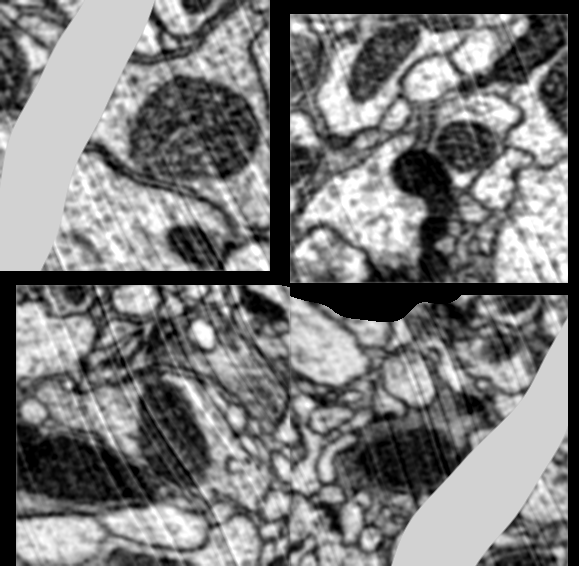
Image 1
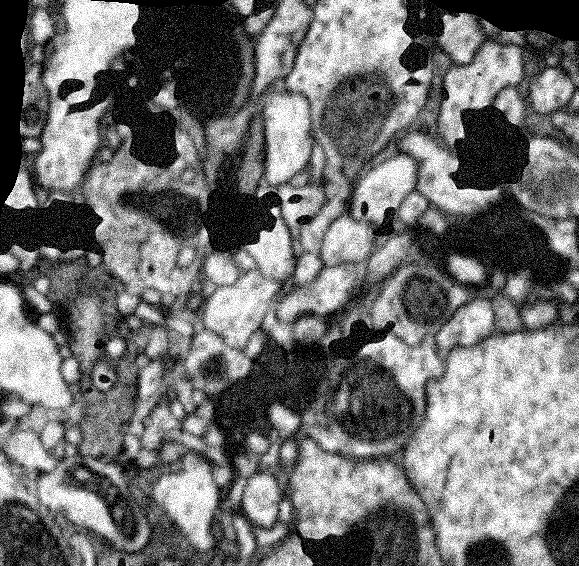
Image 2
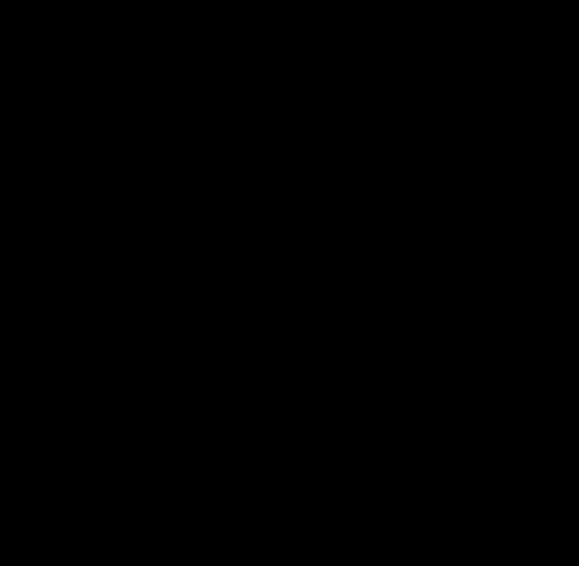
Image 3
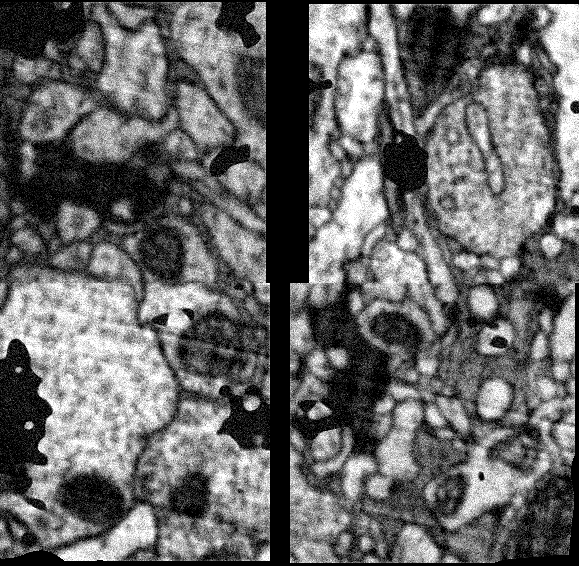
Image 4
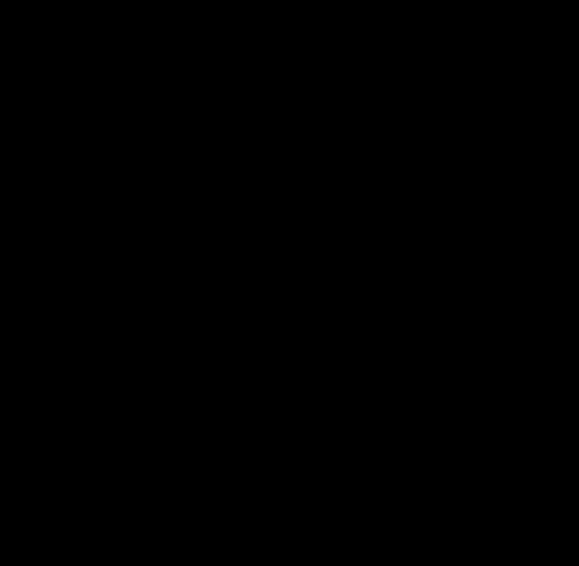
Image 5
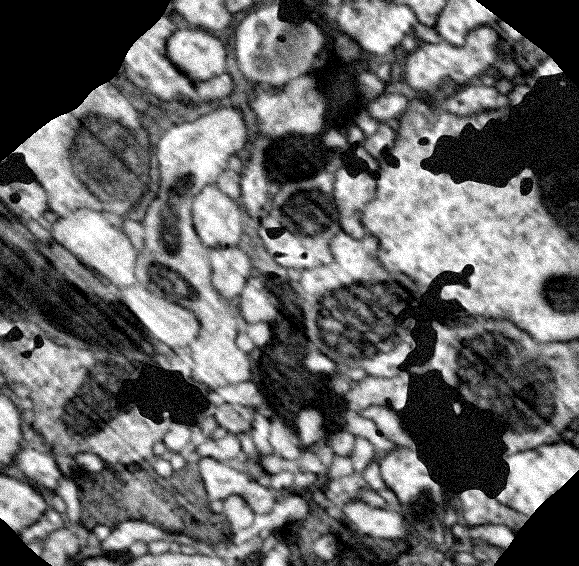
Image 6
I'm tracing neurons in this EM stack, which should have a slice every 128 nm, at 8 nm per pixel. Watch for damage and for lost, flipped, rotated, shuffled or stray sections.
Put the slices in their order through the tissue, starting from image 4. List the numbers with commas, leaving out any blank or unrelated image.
4, 2, 6, 1

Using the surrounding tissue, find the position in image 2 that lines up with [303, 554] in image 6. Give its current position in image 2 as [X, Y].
[134, 468]

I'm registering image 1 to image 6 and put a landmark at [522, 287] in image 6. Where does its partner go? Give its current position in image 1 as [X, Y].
[159, 222]

